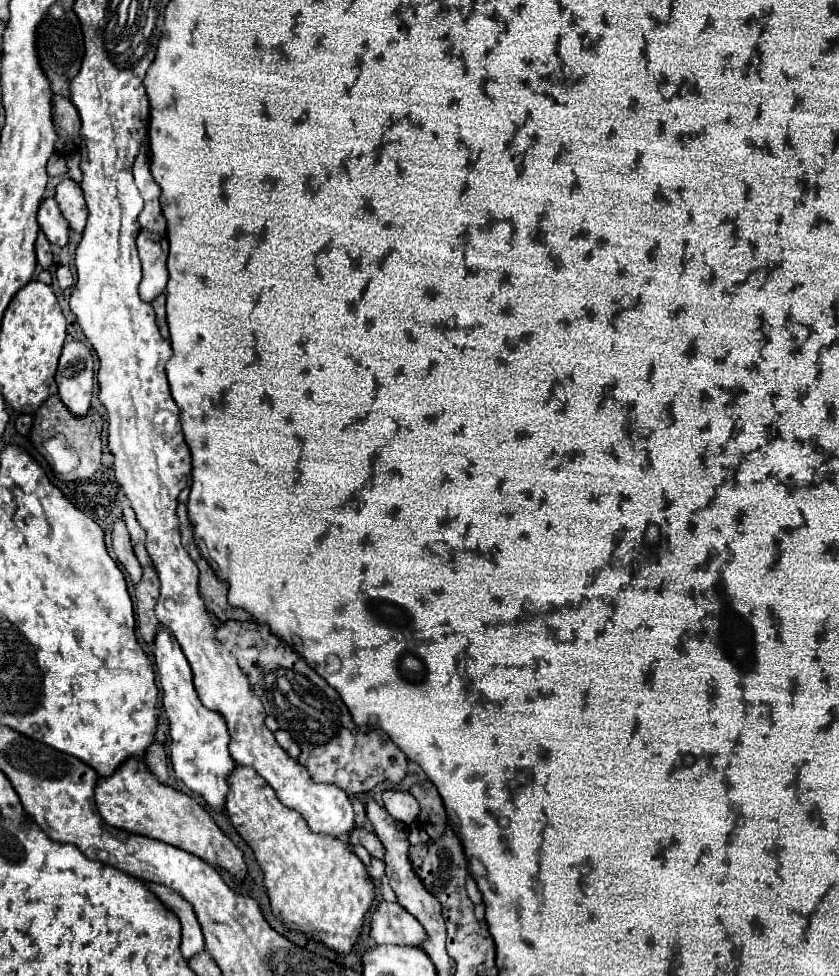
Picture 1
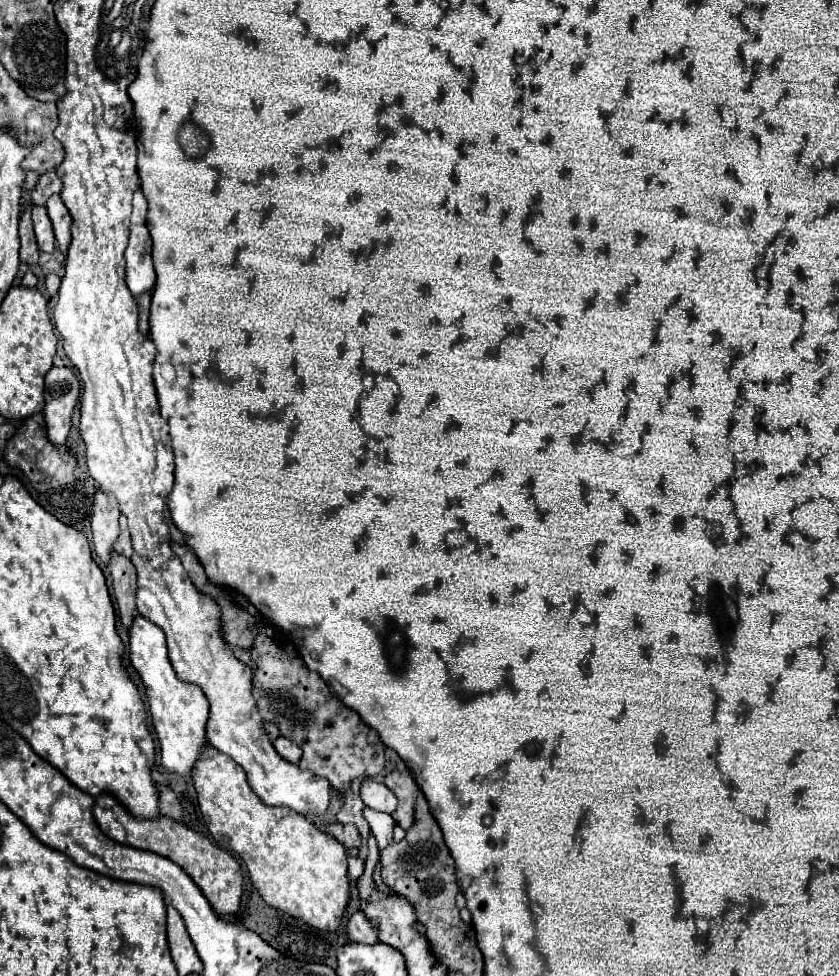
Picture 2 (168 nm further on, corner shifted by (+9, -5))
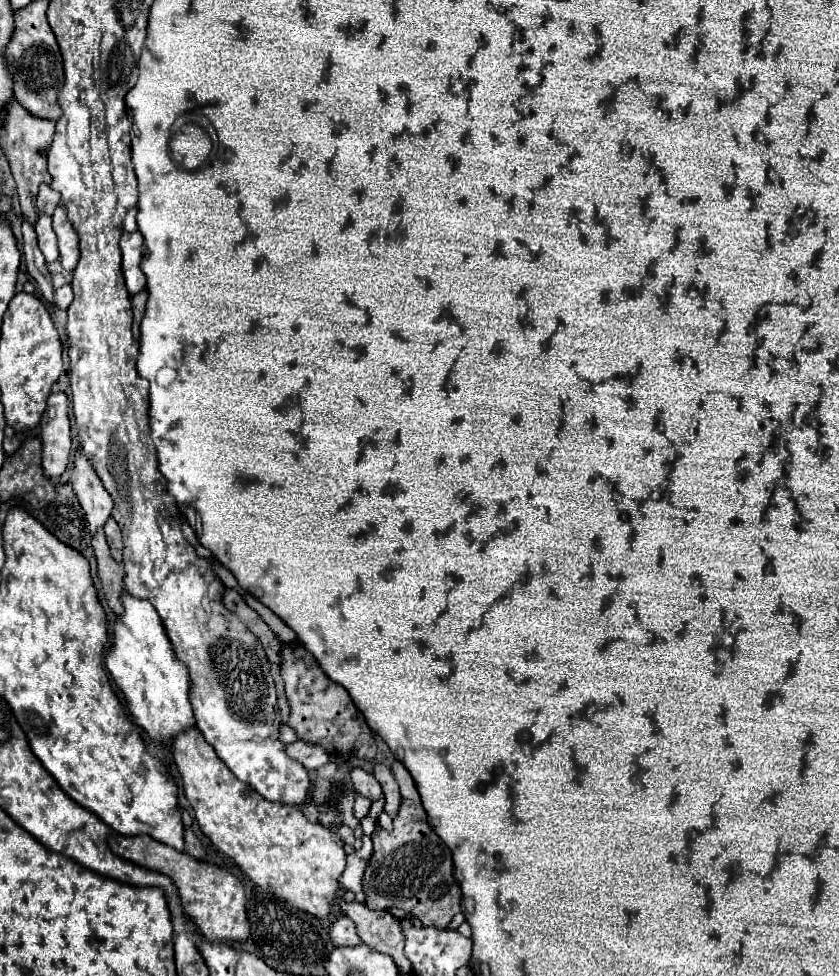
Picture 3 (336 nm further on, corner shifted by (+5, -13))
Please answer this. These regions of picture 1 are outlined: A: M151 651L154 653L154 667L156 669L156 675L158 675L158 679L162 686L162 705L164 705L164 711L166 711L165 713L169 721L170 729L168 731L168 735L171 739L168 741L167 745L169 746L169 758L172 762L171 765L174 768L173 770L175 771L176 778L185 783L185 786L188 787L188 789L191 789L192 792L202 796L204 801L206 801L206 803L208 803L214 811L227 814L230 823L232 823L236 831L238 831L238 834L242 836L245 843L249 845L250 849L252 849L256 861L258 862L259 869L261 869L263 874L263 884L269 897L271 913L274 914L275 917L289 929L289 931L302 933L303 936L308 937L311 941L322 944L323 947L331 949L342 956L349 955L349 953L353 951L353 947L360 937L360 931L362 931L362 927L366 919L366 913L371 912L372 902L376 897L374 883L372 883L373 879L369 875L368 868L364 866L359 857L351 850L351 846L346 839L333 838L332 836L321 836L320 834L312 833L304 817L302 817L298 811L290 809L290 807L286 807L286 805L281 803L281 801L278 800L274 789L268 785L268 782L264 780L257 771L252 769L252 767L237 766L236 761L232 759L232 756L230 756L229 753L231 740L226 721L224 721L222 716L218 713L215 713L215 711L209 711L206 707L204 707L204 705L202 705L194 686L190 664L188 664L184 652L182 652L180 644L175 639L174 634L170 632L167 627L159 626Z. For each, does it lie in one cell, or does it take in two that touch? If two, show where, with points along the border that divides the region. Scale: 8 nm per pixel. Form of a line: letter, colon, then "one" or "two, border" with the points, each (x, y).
A: two, border (236, 765), (228, 778), (229, 789), (225, 796), (225, 813)

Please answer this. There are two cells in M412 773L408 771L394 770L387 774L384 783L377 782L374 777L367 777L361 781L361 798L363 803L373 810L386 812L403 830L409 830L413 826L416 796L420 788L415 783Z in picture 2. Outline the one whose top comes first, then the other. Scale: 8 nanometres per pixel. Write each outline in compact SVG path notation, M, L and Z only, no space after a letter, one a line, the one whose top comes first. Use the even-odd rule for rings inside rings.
M394 770L384 779L385 786L397 797L397 808L390 815L406 831L413 826L416 796L420 791L413 778L409 770Z
M367 777L361 781L361 798L363 803L373 810L392 814L397 808L397 797L385 786L384 783L377 782L374 777Z

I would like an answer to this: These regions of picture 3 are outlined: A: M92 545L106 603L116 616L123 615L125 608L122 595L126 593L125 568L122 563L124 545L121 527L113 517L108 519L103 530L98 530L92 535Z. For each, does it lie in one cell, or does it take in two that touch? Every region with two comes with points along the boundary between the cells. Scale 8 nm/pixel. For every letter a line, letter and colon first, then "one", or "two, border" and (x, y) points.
A: two, border (103, 530), (110, 554), (121, 563)

